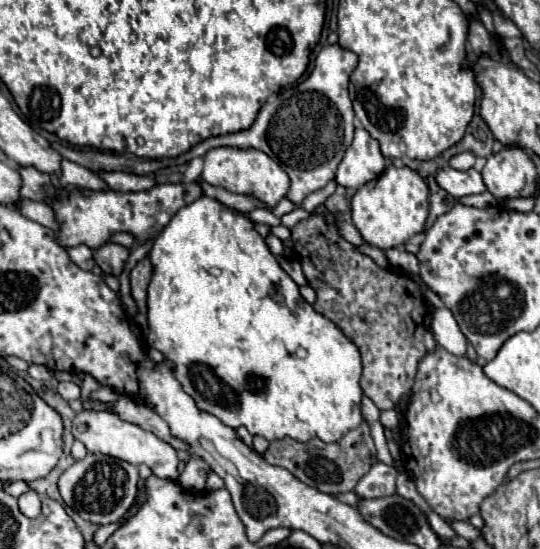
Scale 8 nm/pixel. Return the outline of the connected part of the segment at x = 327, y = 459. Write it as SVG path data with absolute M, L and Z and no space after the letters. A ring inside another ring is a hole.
M362 422L358 428L344 434L338 442L326 444L322 440L274 440L270 442L270 448L264 452L264 460L272 466L284 466L288 472L292 472L300 482L326 492L326 494L340 494L340 492L352 492L356 482L370 470L370 466L376 462L376 448L370 436L370 428L366 422Z

